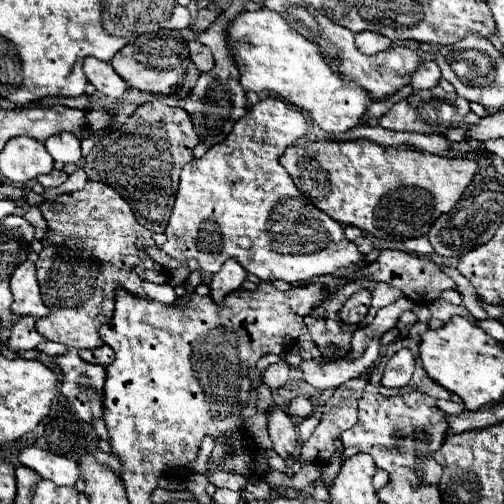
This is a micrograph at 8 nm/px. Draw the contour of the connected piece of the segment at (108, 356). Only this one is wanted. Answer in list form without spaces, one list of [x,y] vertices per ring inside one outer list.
[[[101,345],[93,351],[79,351],[81,359],[87,363],[99,363],[99,365],[109,365],[113,359],[113,349],[109,345]]]

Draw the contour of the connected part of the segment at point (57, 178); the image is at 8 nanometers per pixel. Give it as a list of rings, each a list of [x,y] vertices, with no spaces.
[[[53,169],[51,173],[47,173],[47,175],[39,175],[37,177],[37,181],[43,185],[43,187],[59,187],[61,183],[65,183],[67,181],[67,173],[65,171],[57,171],[57,169]]]

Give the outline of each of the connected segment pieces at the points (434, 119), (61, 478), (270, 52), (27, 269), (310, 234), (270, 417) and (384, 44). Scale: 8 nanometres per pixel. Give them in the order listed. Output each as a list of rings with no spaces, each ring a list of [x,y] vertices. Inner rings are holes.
[[[433,87],[431,91],[413,91],[409,97],[395,103],[387,115],[379,119],[379,125],[391,131],[409,131],[409,133],[439,133],[445,135],[451,127],[463,123],[463,117],[469,113],[469,101],[459,95],[449,95],[441,87]],[[435,95],[435,97],[433,97]]]
[[[25,447],[19,453],[19,463],[37,471],[43,479],[51,479],[57,485],[73,487],[81,477],[81,469],[75,459],[59,457],[37,447]]]
[[[271,9],[255,13],[245,11],[237,15],[229,25],[229,39],[245,91],[279,93],[291,105],[307,111],[311,119],[329,135],[341,135],[361,125],[361,117],[373,103],[369,91],[353,81],[345,81],[341,73],[331,69],[317,43],[291,29],[287,21]]]
[[[25,261],[15,269],[11,277],[11,293],[13,293],[11,311],[15,315],[33,315],[35,319],[49,315],[39,293],[35,263]]]
[[[275,97],[255,103],[247,115],[235,123],[225,141],[213,145],[203,157],[195,157],[187,165],[187,173],[181,173],[175,205],[165,229],[167,241],[161,249],[177,261],[195,257],[199,267],[207,273],[217,273],[223,265],[223,257],[235,257],[249,273],[257,275],[261,281],[279,279],[293,283],[311,279],[315,275],[341,271],[351,273],[351,269],[355,271],[365,267],[365,255],[357,251],[355,243],[343,237],[341,225],[321,209],[313,207],[313,203],[301,195],[287,171],[279,165],[283,151],[303,135],[307,135],[307,121],[301,111]]]
[[[275,405],[267,411],[267,429],[269,437],[273,441],[273,449],[279,453],[279,457],[289,457],[297,453],[299,435],[295,431],[295,425],[291,421],[291,415],[283,411],[283,407]]]
[[[363,31],[363,33],[357,33],[357,35],[355,35],[355,45],[357,45],[357,49],[359,49],[363,55],[375,55],[375,53],[379,53],[379,51],[389,49],[393,43],[391,43],[387,37],[379,35],[379,33]]]

